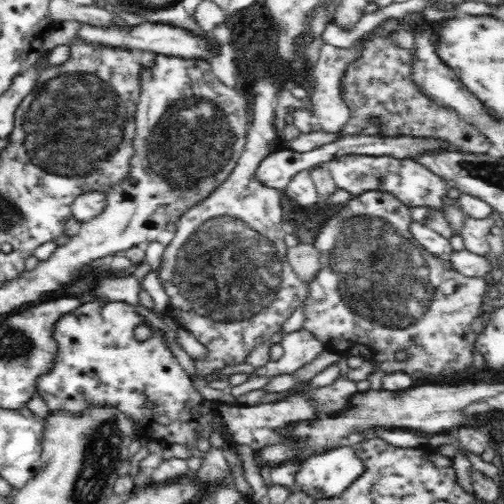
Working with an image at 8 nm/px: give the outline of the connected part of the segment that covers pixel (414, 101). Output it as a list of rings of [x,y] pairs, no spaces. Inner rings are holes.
[[[376,35],[368,38],[358,56],[346,64],[340,78],[341,95],[350,107],[350,120],[342,128],[342,134],[358,134],[370,122],[370,116],[379,118],[382,136],[415,136],[438,139],[454,147],[456,151],[484,154],[493,152],[492,144],[473,124],[466,122],[456,109],[438,105],[434,99],[422,92],[412,77],[412,56],[409,50],[398,46],[391,36]]]

